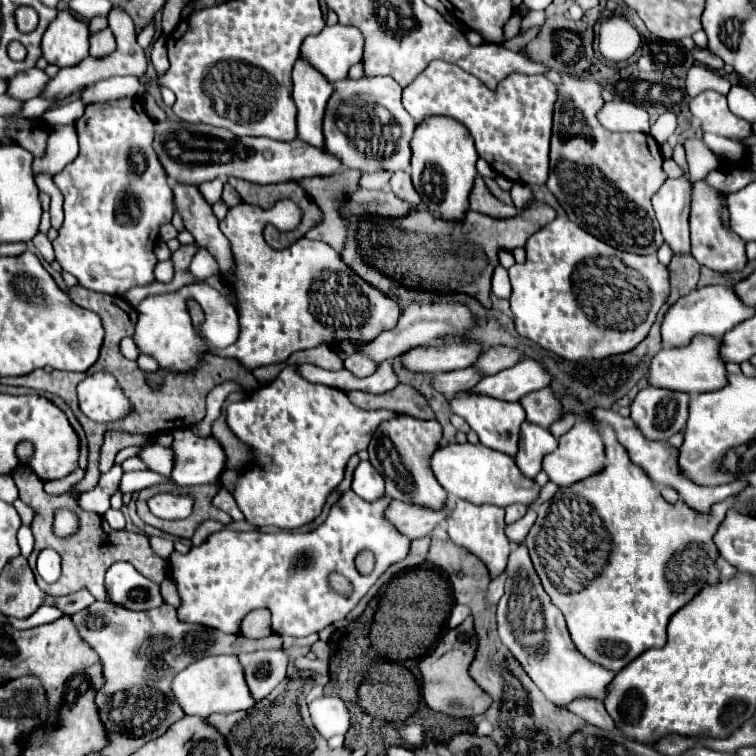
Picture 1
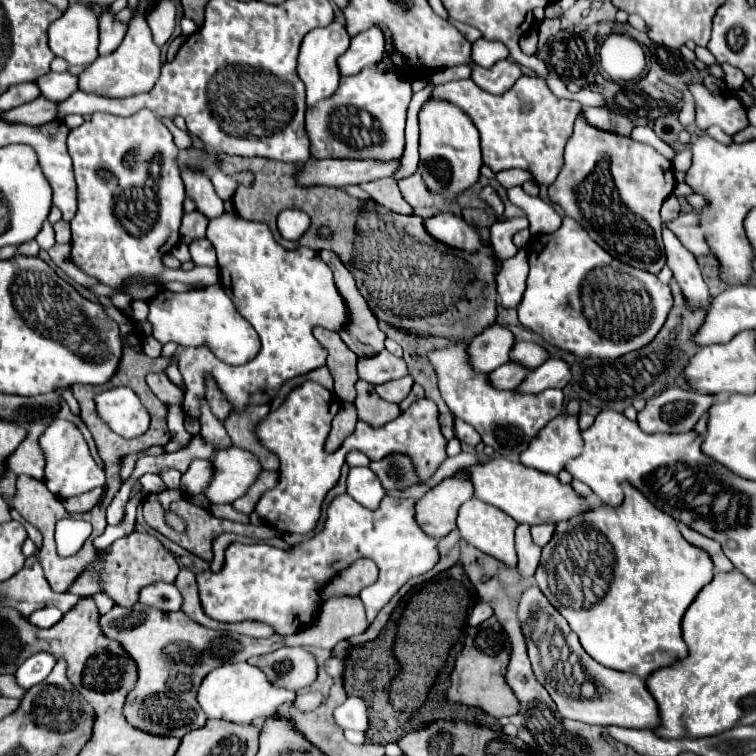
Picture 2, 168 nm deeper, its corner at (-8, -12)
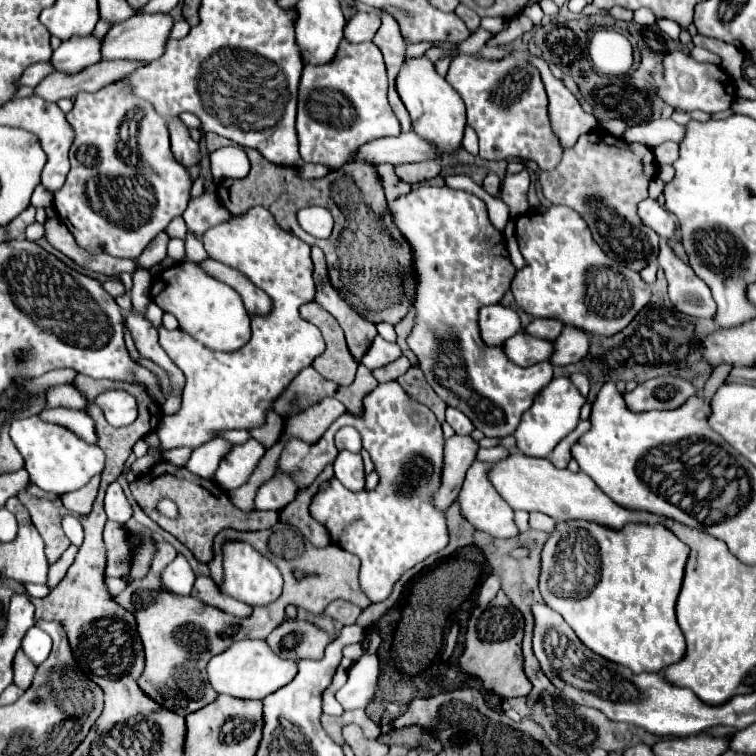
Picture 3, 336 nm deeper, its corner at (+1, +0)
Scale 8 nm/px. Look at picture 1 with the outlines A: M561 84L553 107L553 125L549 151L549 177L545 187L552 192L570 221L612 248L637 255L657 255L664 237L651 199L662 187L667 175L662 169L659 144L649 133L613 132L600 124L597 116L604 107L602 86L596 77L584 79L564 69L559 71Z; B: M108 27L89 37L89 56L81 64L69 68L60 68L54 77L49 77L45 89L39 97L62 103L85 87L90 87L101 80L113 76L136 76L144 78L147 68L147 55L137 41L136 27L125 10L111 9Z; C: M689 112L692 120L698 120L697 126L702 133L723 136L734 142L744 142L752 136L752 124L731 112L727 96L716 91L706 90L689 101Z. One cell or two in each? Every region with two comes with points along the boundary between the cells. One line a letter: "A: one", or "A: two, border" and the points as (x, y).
A: one
B: two, border (109, 26), (115, 39), (116, 47), (114, 50), (104, 57), (89, 55)
C: one

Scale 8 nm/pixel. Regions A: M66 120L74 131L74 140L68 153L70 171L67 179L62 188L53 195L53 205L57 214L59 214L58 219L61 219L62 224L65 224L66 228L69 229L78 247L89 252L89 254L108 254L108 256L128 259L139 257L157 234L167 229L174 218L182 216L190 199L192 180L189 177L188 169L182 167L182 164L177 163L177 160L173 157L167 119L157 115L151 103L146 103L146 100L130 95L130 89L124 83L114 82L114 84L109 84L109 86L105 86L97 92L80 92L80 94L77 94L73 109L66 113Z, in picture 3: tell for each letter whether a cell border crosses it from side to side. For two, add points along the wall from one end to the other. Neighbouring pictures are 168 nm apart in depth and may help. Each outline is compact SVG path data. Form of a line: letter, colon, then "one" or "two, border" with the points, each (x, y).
A: one

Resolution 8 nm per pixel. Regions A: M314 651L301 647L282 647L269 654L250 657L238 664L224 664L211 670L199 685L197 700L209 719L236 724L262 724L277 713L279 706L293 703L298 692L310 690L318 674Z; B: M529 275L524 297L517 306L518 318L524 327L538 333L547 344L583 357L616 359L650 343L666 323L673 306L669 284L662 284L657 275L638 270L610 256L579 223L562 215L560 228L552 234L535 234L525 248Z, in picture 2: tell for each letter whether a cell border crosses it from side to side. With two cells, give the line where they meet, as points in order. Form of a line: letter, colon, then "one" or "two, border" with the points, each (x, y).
A: two, border (246, 661), (259, 667), (273, 683), (297, 692)
B: one

